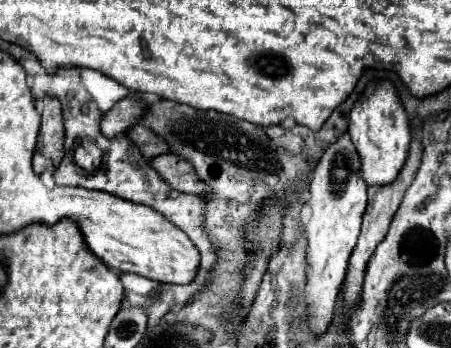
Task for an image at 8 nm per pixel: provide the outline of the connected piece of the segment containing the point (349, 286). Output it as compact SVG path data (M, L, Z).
M414 133L412 135L412 145L410 145L410 153L408 153L408 161L404 163L404 169L400 173L400 177L396 177L396 181L388 183L388 185L372 185L368 189L368 207L366 207L366 213L364 213L364 221L362 221L362 231L360 231L360 237L358 237L358 243L352 251L352 257L350 257L350 267L348 267L348 275L346 275L346 289L344 289L344 299L346 299L346 305L354 305L356 299L360 297L360 289L362 289L362 277L364 277L364 269L366 269L366 263L368 263L368 257L374 253L376 245L384 239L386 231L388 231L388 225L406 193L406 189L410 187L410 181L414 179L416 175L416 169L420 167L420 159L422 159L422 141L418 139L418 135Z

